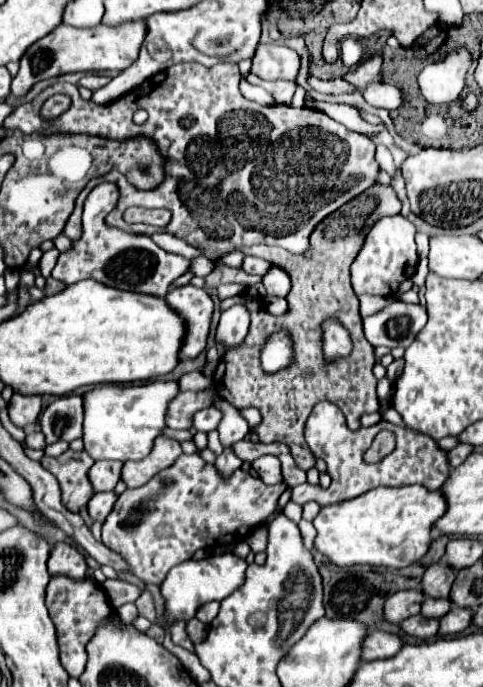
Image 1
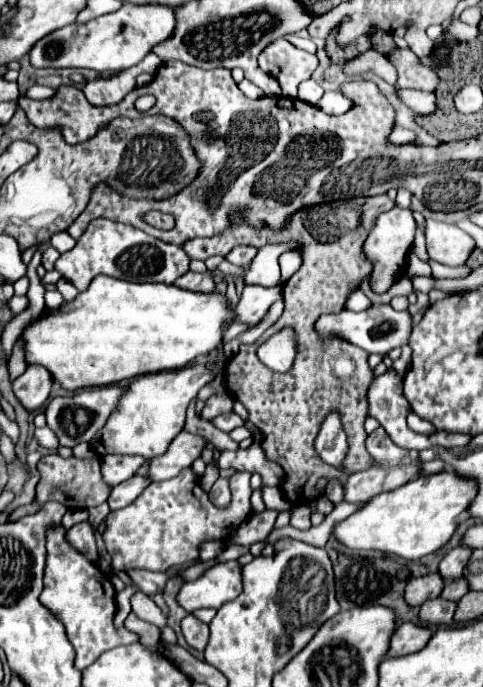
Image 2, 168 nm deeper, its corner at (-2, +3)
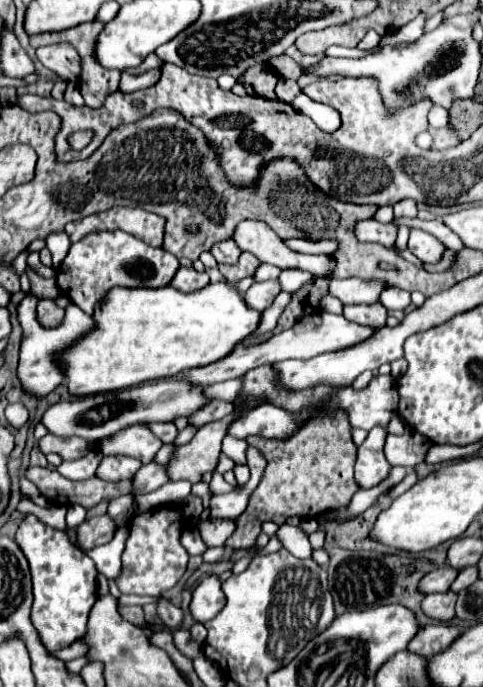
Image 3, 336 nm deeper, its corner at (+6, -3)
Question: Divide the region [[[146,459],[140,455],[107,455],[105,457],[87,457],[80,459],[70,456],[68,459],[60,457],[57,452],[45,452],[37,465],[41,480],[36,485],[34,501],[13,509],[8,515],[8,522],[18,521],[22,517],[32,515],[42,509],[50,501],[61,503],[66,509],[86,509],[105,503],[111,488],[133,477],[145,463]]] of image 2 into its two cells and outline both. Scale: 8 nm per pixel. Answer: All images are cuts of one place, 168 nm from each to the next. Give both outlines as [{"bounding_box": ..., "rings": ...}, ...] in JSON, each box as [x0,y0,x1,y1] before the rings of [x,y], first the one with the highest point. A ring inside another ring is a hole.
[{"bounding_box":[8,452,111,522],"rings":[[[45,452],[37,465],[41,480],[36,485],[34,501],[13,509],[8,515],[8,522],[18,521],[22,517],[32,515],[42,509],[50,501],[61,503],[66,509],[86,509],[105,503],[109,497],[111,487],[104,483],[100,471],[100,457],[93,456],[80,459],[70,456],[68,459],[60,457],[57,452]]]},{"bounding_box":[100,455,146,488],"rings":[[[107,455],[100,458],[100,471],[104,483],[111,488],[123,483],[133,477],[145,461],[146,459],[140,455]]]}]

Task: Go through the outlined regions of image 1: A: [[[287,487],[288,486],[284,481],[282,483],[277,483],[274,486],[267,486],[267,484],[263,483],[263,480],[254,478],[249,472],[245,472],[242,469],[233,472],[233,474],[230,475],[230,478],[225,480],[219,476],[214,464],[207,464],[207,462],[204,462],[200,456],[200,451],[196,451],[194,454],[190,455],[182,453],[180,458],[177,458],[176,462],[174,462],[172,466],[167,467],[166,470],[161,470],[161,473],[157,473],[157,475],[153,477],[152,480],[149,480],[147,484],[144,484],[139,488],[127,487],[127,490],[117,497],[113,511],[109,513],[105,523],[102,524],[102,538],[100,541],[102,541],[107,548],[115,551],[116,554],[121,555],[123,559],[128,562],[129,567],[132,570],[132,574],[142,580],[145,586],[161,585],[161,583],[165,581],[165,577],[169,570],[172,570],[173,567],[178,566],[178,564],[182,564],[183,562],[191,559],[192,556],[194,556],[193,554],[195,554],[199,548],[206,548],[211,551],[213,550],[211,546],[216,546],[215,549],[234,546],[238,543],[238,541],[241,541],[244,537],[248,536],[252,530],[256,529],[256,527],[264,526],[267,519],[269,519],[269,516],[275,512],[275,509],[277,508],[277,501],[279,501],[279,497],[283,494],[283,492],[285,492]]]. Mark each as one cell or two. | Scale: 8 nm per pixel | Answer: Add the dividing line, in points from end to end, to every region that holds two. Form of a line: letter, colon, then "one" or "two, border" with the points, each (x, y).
A: one

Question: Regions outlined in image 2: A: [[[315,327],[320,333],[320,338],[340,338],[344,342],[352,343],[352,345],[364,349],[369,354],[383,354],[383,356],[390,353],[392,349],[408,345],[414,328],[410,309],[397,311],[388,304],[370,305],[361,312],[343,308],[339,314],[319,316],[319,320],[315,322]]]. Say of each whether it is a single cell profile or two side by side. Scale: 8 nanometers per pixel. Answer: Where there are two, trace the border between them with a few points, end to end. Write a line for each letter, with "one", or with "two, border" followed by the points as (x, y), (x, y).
A: one

